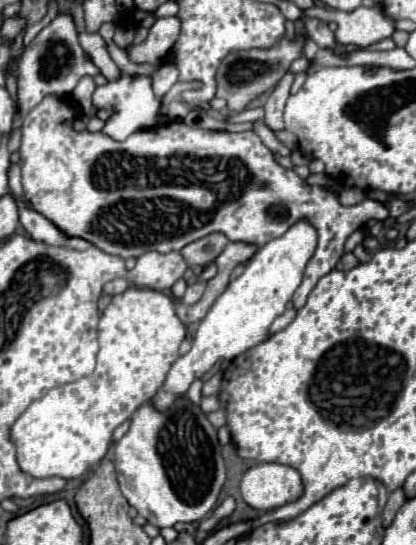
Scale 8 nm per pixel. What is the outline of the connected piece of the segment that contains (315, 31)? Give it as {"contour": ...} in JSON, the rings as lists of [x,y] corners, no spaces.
{"contour":[[[304,18],[304,26],[306,26],[308,36],[310,36],[310,38],[320,46],[320,48],[336,46],[334,34],[332,34],[332,30],[326,26],[326,22],[316,20],[316,18]]]}

